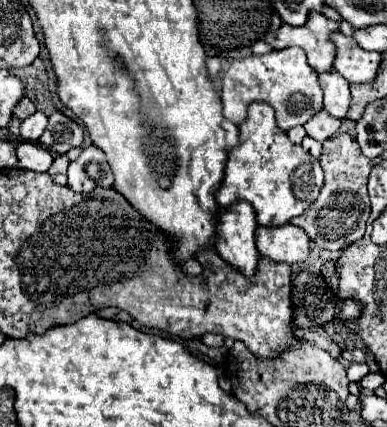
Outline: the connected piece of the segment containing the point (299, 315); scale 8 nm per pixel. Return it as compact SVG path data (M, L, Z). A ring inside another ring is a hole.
M299 270L291 282L291 302L293 302L293 322L295 322L295 328L303 328L303 330L313 330L313 328L323 328L331 322L341 322L345 324L347 320L353 320L353 318L359 318L361 316L361 302L357 300L345 300L341 302L341 298L335 296L335 292L325 284L323 276L321 274L313 274L309 270Z

